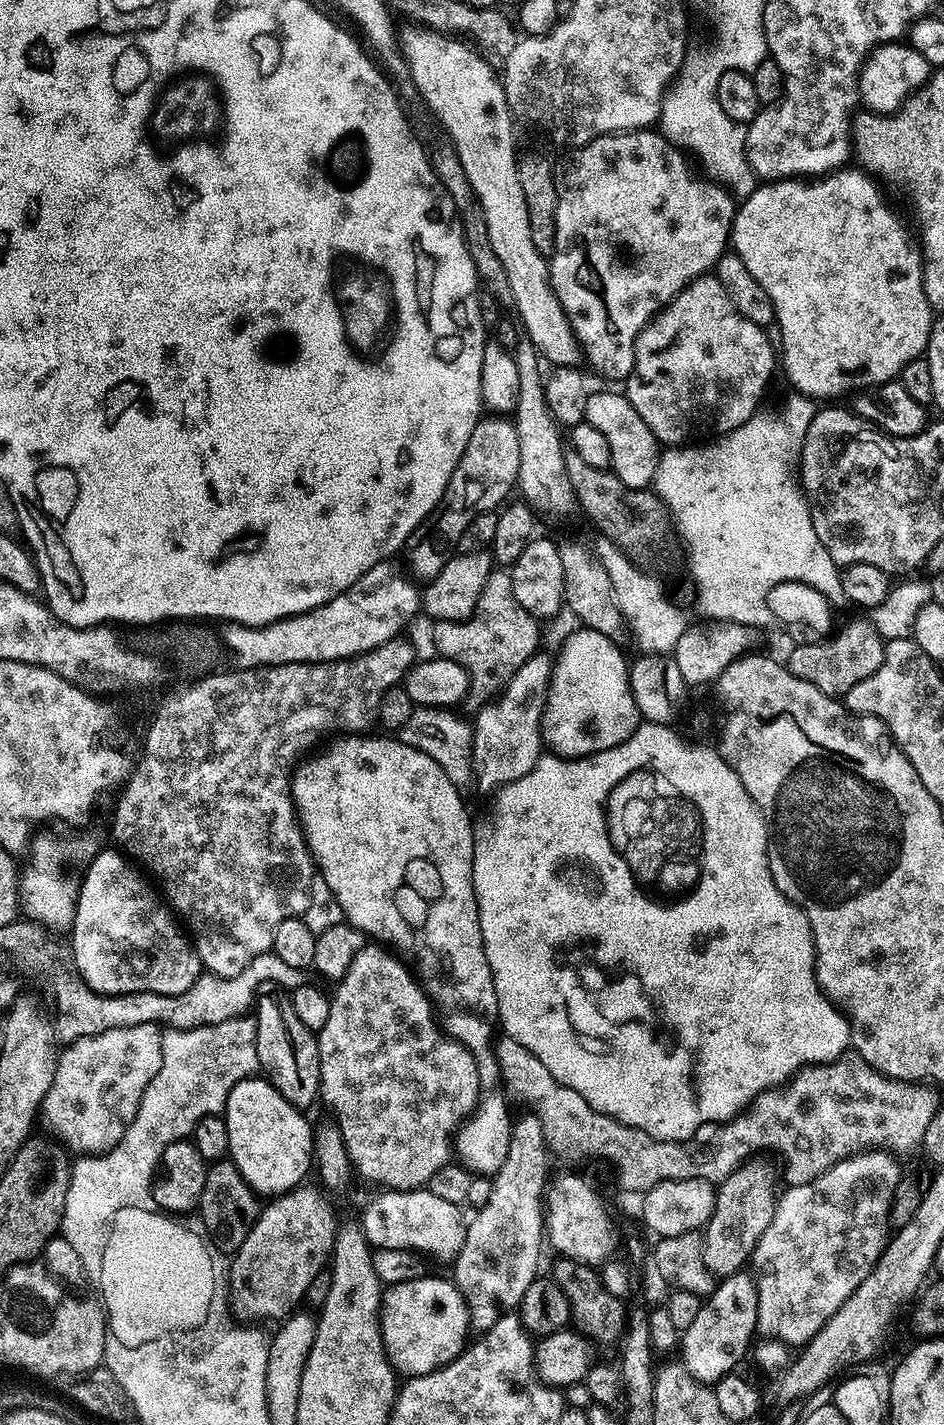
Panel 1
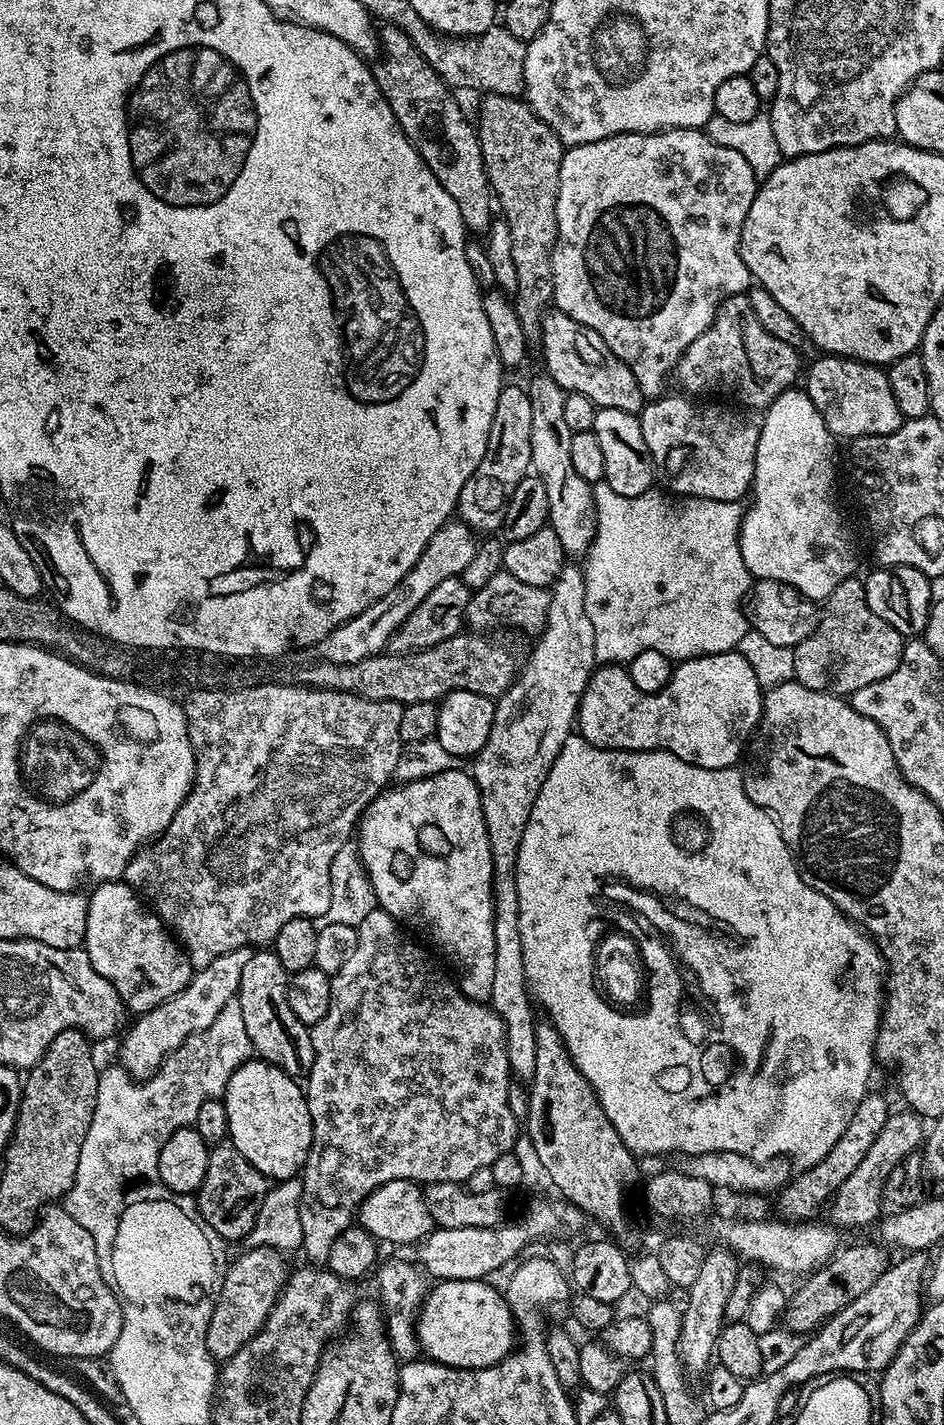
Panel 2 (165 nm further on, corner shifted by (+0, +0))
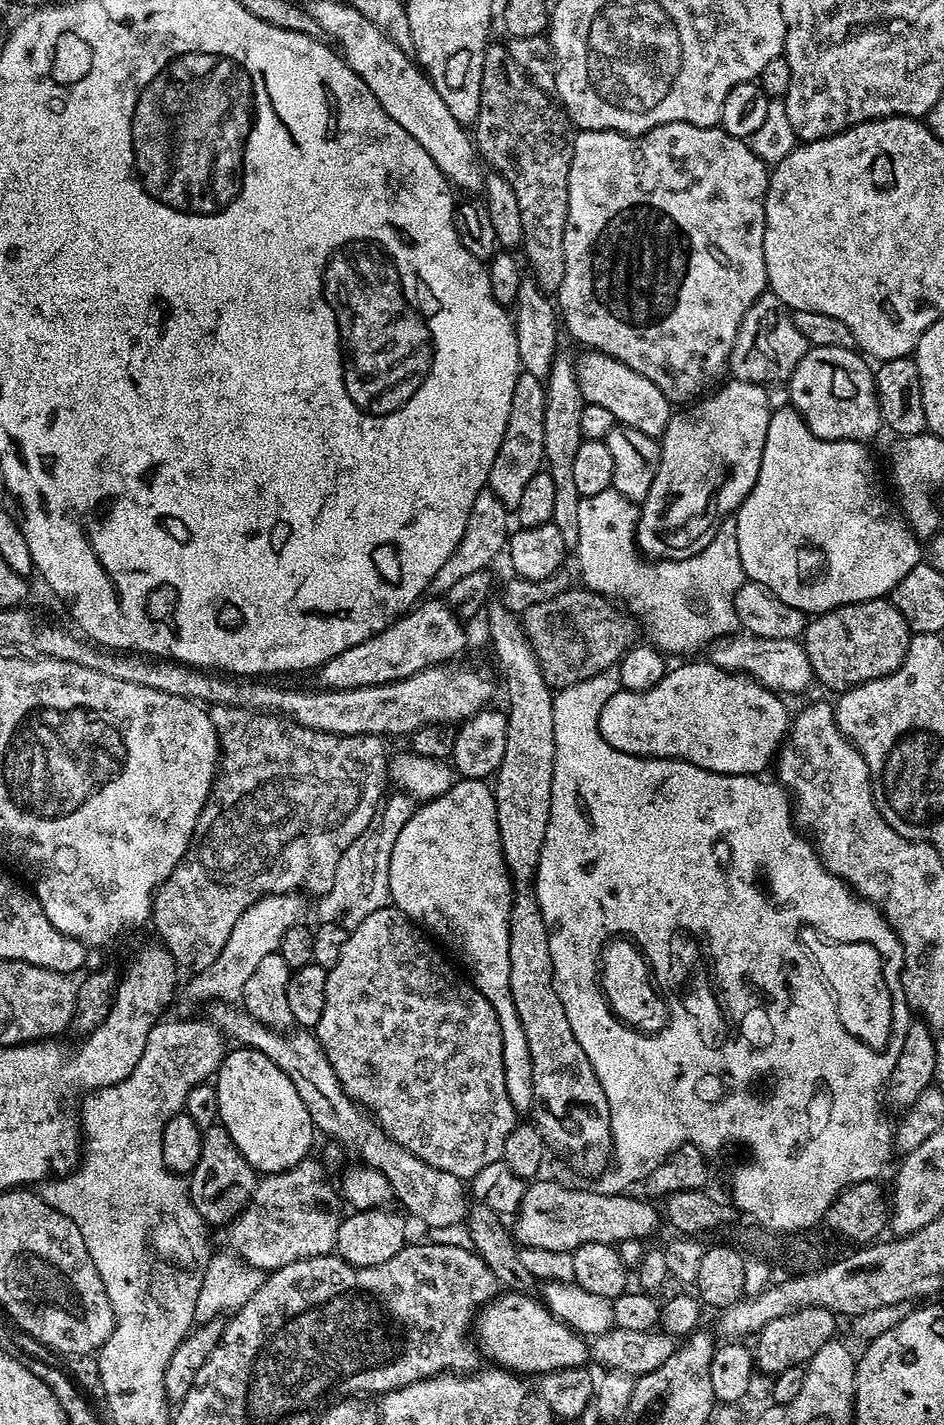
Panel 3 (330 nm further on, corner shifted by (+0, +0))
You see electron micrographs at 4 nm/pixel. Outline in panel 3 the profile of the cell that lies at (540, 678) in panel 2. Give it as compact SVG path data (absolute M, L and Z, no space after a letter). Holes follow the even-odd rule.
M557 355L552 363L550 374L546 378L548 396L544 411L544 464L554 478L554 514L552 524L562 530L562 538L569 550L575 549L578 542L578 506L582 497L578 494L578 486L574 486L574 454L578 454L581 442L582 410L584 395L578 386L576 365L573 357Z

